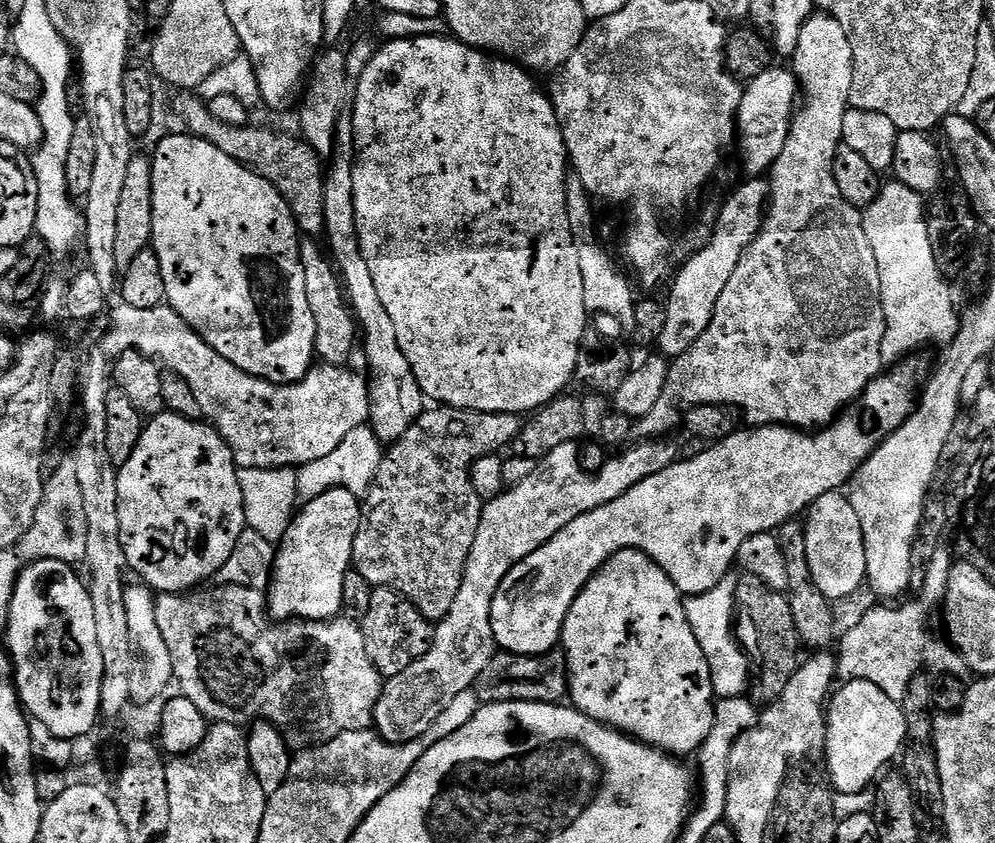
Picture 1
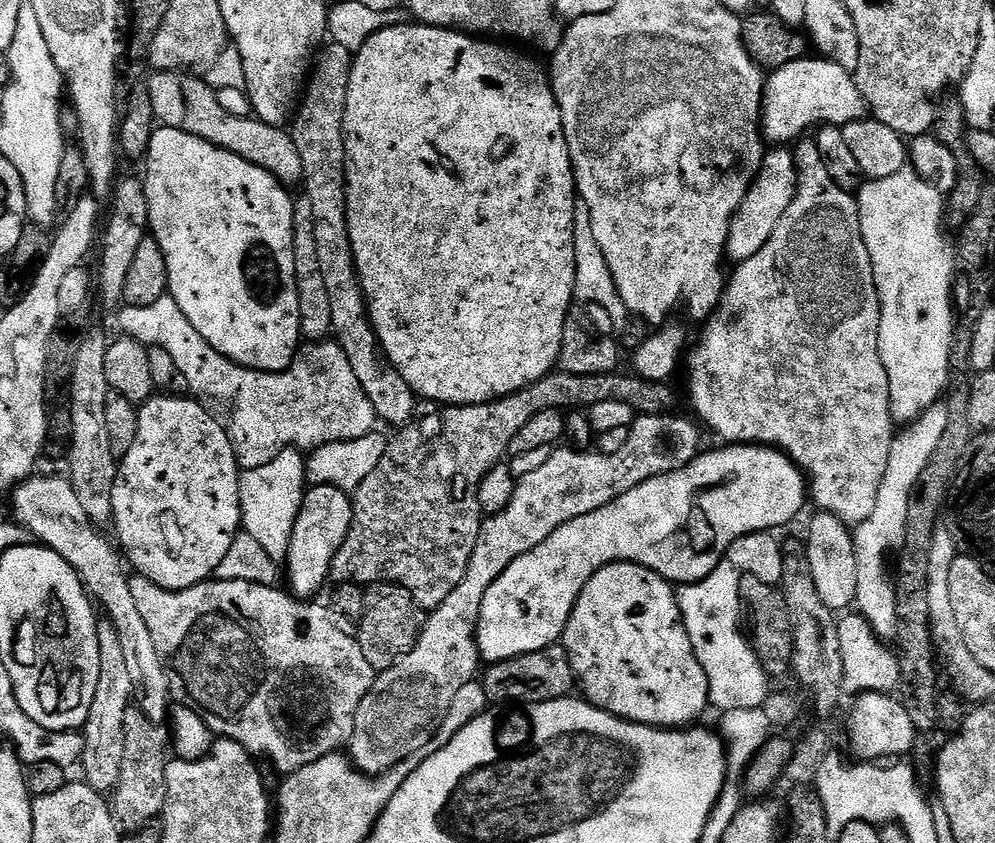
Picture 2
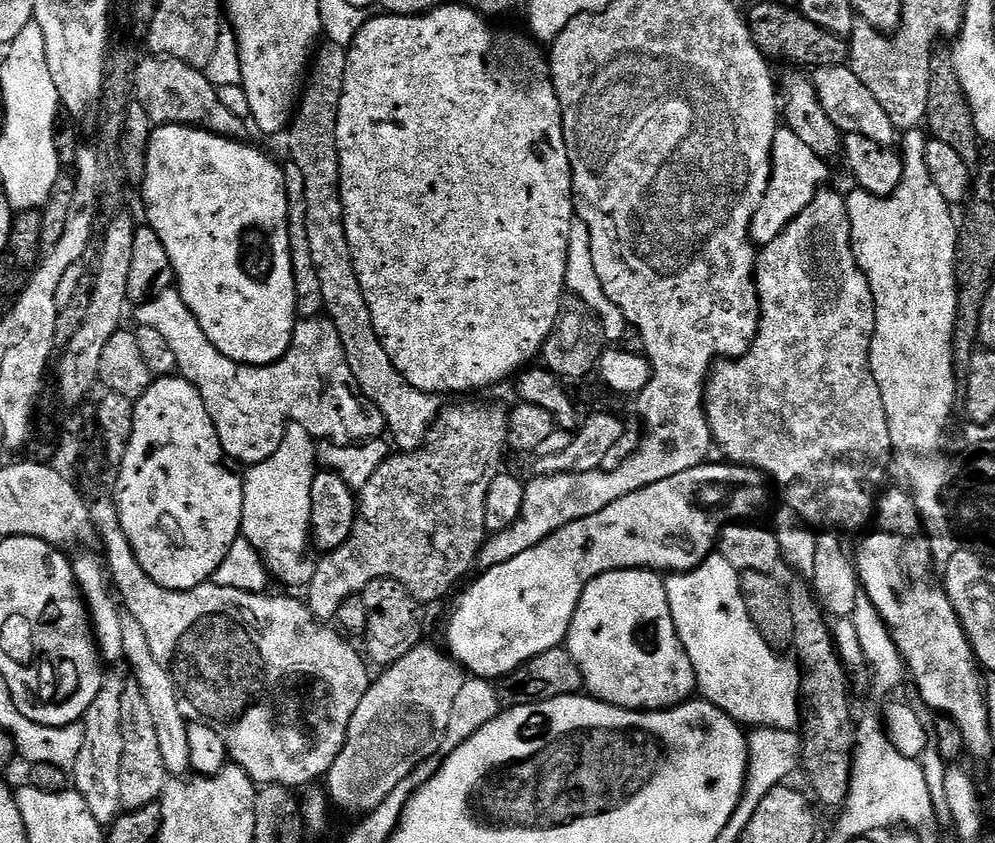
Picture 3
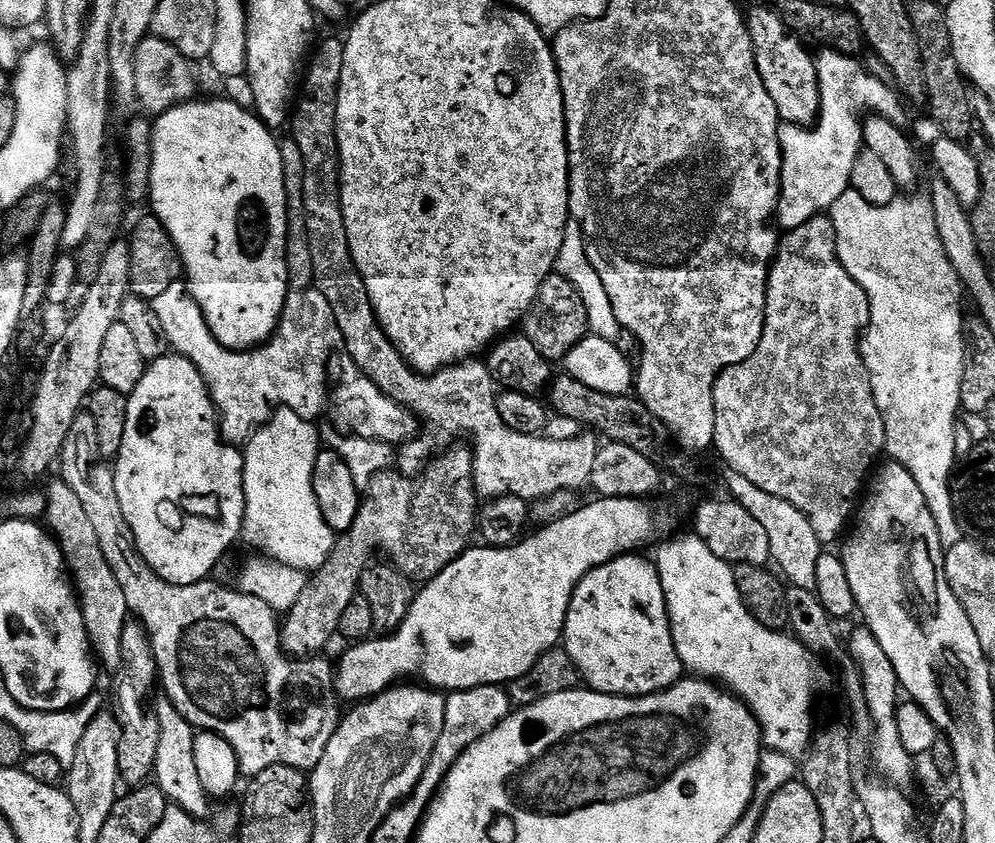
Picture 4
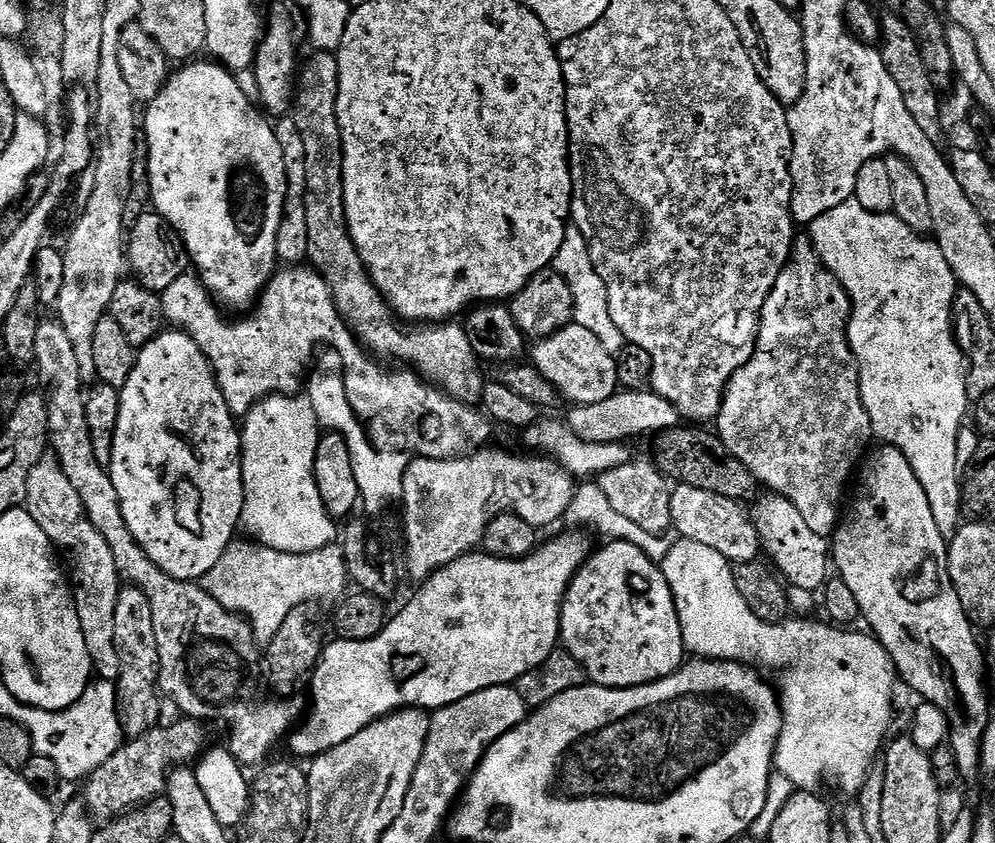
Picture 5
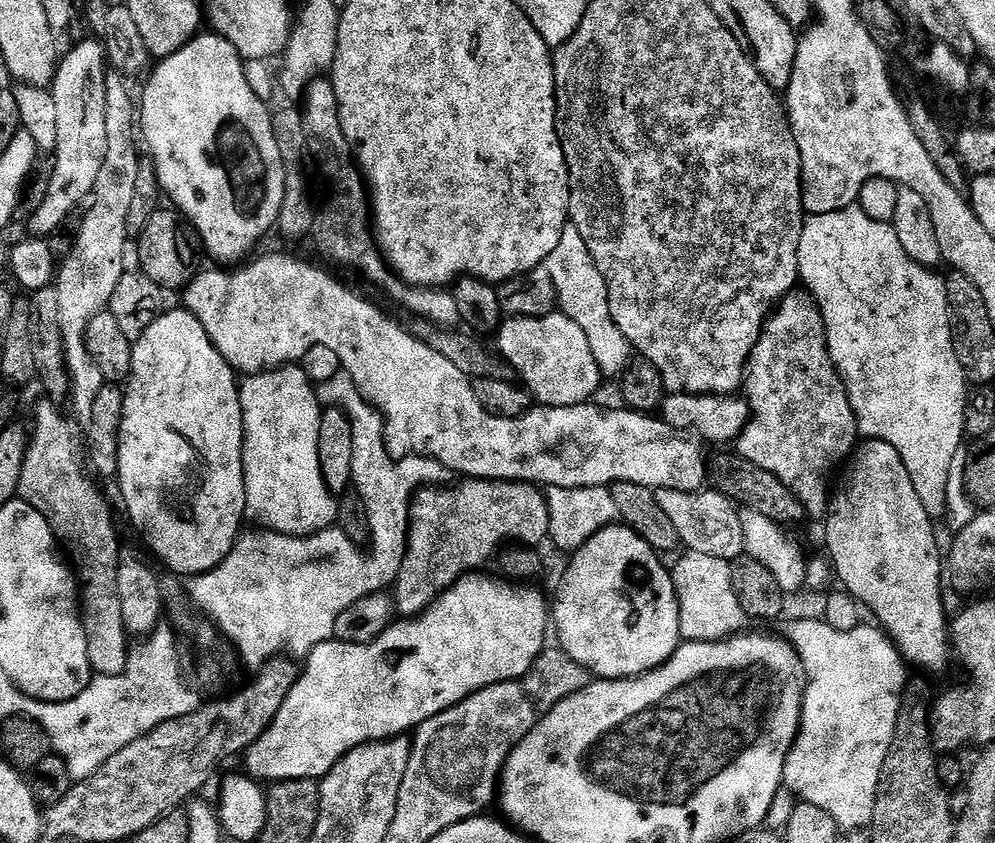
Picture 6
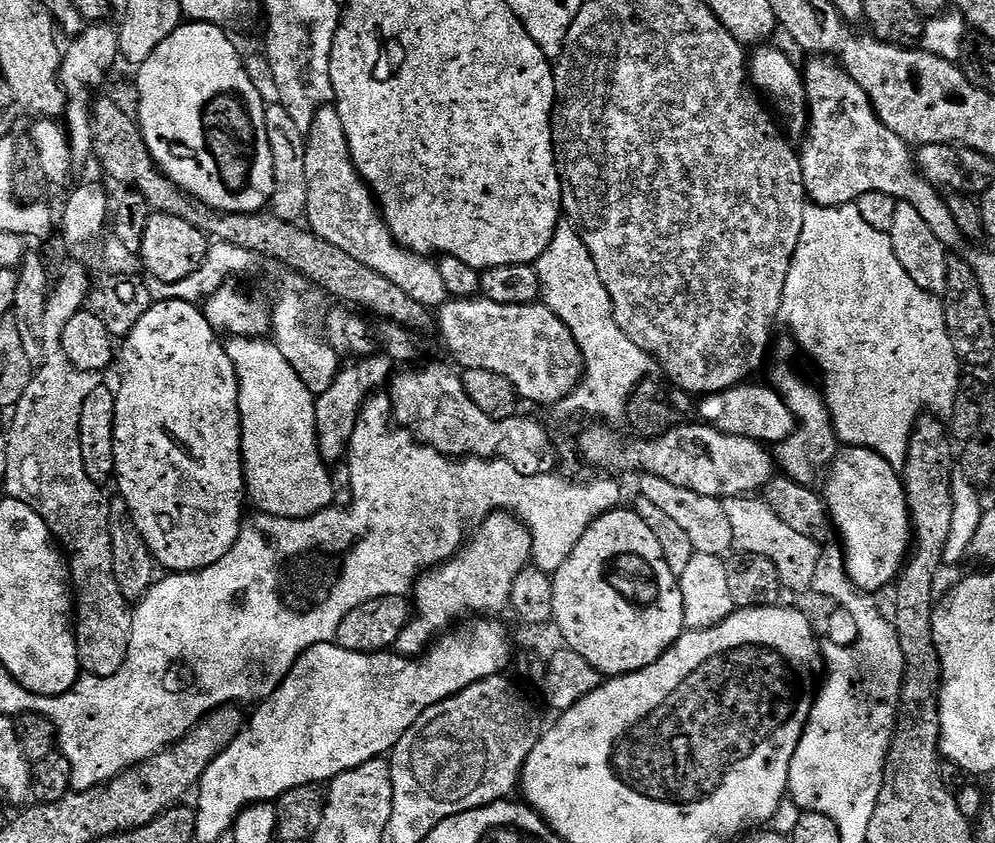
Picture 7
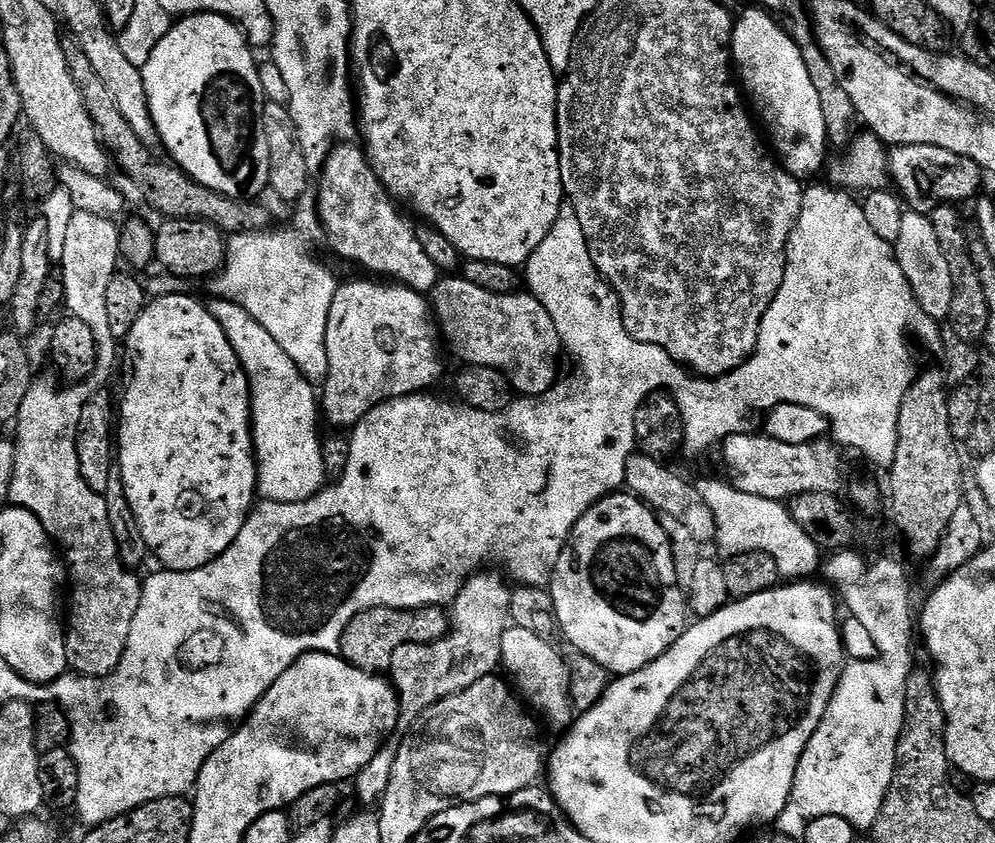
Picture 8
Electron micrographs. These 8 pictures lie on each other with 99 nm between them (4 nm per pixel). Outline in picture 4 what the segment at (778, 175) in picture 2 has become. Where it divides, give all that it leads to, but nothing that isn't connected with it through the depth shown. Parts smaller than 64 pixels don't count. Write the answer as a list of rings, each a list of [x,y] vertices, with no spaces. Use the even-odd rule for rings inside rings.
[[[829,47],[821,52],[824,53],[815,57],[820,83],[820,116],[811,127],[800,128],[786,123],[780,126],[782,182],[774,220],[784,232],[798,230],[798,226],[827,213],[834,202],[851,189],[854,162],[858,162],[864,144],[860,112],[896,122],[905,108],[901,97],[891,87],[888,89],[878,77],[871,76],[857,57]]]

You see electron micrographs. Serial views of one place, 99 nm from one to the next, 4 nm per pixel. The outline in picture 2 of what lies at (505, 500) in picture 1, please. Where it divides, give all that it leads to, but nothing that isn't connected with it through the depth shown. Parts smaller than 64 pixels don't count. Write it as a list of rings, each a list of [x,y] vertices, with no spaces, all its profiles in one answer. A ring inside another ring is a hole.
[[[680,415],[640,416],[629,428],[629,440],[626,446],[622,446],[622,450],[618,450],[618,454],[604,456],[599,450],[575,451],[564,446],[557,447],[542,467],[517,479],[510,506],[481,523],[478,542],[474,546],[474,554],[470,554],[470,566],[462,582],[458,582],[458,586],[450,590],[450,595],[446,597],[446,602],[442,602],[442,606],[431,609],[416,647],[400,657],[385,672],[379,673],[372,684],[371,692],[366,694],[366,698],[362,698],[362,706],[358,706],[358,714],[354,718],[352,741],[346,745],[347,755],[359,772],[370,777],[380,776],[398,762],[410,758],[414,750],[422,750],[422,746],[426,746],[426,742],[434,738],[440,723],[448,717],[458,690],[477,679],[482,668],[480,648],[476,644],[476,627],[480,621],[482,598],[486,598],[486,590],[494,586],[494,582],[507,570],[510,562],[534,550],[534,546],[546,542],[546,538],[550,538],[554,530],[566,526],[566,522],[582,518],[582,514],[590,514],[614,502],[614,498],[626,494],[626,490],[634,490],[634,486],[642,486],[642,482],[650,478],[682,470],[698,455],[702,448],[700,432],[694,421]]]

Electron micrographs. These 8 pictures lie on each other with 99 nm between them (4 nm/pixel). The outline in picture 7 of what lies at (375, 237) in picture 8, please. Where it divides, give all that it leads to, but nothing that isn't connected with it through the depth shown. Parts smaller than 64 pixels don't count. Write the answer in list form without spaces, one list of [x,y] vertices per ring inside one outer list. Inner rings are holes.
[[[335,106],[318,110],[312,128],[306,134],[304,161],[308,187],[307,227],[311,228],[314,234],[318,234],[318,238],[326,238],[326,242],[338,246],[338,250],[358,258],[358,262],[370,266],[370,270],[374,270],[377,274],[383,274],[389,282],[395,282],[400,289],[406,290],[406,294],[410,294],[410,298],[414,298],[414,302],[422,302],[422,306],[433,310],[440,309],[450,297],[445,283],[442,282],[442,273],[438,270],[437,261],[426,256],[417,256],[416,253],[406,250],[394,238],[394,234],[390,234],[388,224],[384,221],[384,213],[380,211],[380,206],[372,195],[372,189],[364,183],[360,171],[354,166],[346,134],[342,130],[342,118],[338,118]]]

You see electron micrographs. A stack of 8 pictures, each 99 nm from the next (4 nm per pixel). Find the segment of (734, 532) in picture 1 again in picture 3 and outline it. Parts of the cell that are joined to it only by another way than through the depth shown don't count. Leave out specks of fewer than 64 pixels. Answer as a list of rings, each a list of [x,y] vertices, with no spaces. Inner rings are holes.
[[[731,462],[720,464],[702,463],[694,466],[694,470],[682,470],[682,474],[674,474],[674,478],[662,478],[662,482],[654,482],[654,486],[646,486],[642,490],[634,490],[634,494],[626,494],[626,498],[622,498],[618,502],[610,502],[610,506],[606,506],[606,510],[598,510],[598,514],[594,514],[590,518],[578,518],[578,522],[570,522],[570,526],[562,526],[562,530],[550,534],[550,538],[538,542],[538,546],[518,554],[518,558],[510,558],[510,562],[502,562],[498,566],[484,568],[481,571],[481,576],[457,598],[456,605],[452,608],[452,617],[448,620],[447,651],[452,659],[458,661],[473,677],[493,682],[499,681],[514,670],[518,670],[518,666],[530,662],[530,658],[534,658],[551,648],[561,647],[567,641],[568,627],[574,618],[574,610],[582,598],[582,590],[586,590],[586,586],[594,578],[598,578],[607,572],[617,572],[623,568],[646,568],[661,574],[694,570],[706,557],[713,555],[720,539],[721,531],[725,526],[733,522],[744,522],[749,518],[755,517],[752,515],[768,500],[767,487],[769,488],[769,485],[766,483],[765,477],[754,468],[744,468],[740,464]]]

